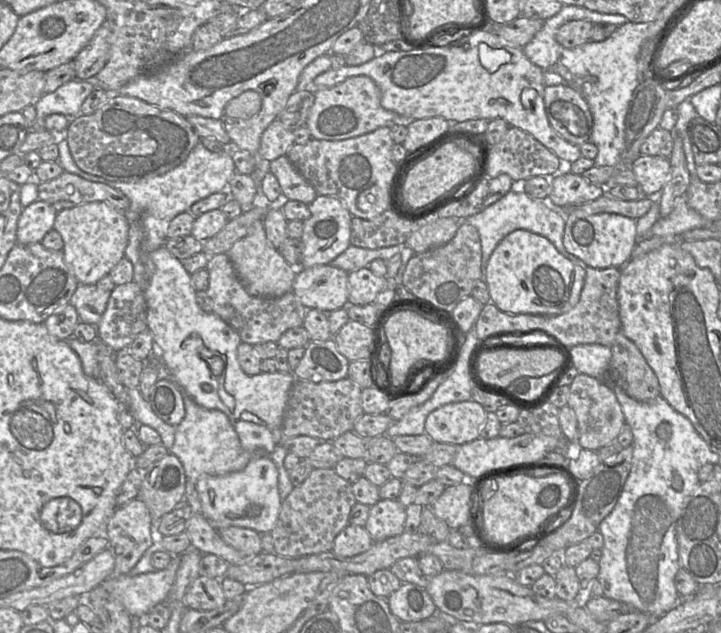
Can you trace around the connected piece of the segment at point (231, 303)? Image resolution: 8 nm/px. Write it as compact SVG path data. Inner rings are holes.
M226 253L210 257L206 266L209 273L209 286L206 293L213 301L213 313L230 325L240 336L243 343L255 346L266 342L278 342L289 329L303 325L307 309L293 291L278 298L262 298L250 295Z

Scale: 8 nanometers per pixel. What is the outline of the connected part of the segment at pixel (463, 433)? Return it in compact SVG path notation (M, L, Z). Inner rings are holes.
M471 400L449 403L432 411L425 422L425 434L434 442L456 446L480 437L487 412Z

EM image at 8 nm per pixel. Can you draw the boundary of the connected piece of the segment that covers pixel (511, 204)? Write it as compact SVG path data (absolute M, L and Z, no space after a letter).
M511 190L480 213L469 217L459 217L456 218L456 221L463 220L464 223L474 226L479 233L482 250L483 276L485 274L487 262L498 243L505 236L517 229L527 230L547 238L559 253L574 264L585 268L586 271L586 267L588 266L581 263L572 254L567 253L567 250L564 247L563 235L566 214L567 211L565 209L554 208L547 201L536 200L526 193L516 193Z

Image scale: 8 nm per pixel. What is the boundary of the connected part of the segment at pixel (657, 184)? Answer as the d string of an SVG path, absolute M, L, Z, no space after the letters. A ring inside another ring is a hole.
M640 155L631 164L631 169L638 182L642 197L648 197L660 204L660 195L663 187L670 178L669 158L661 156Z

